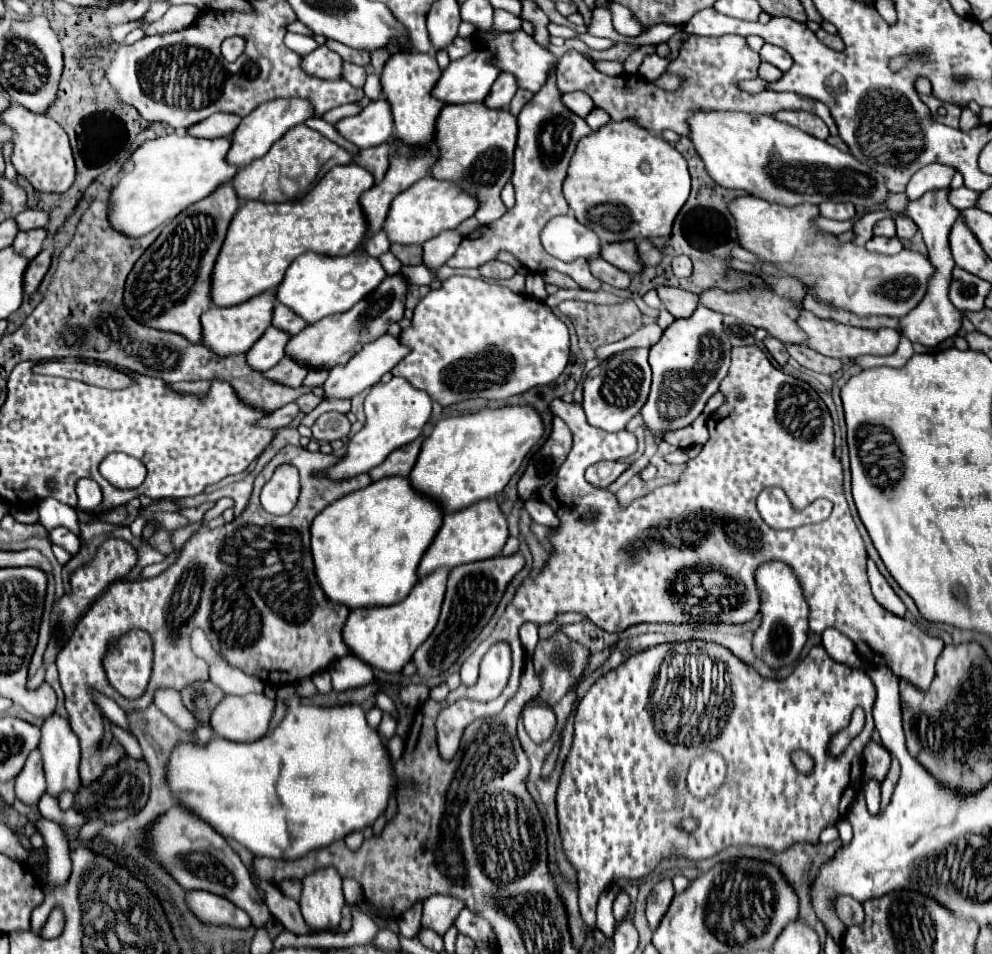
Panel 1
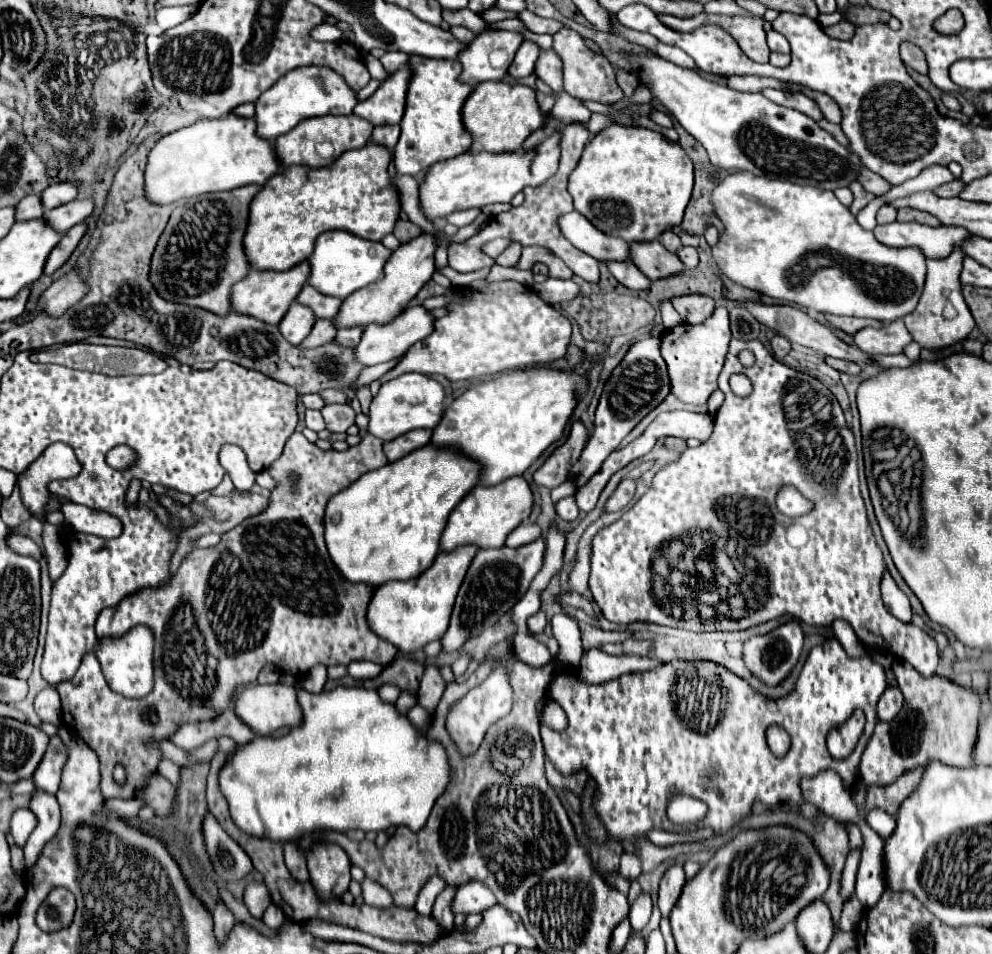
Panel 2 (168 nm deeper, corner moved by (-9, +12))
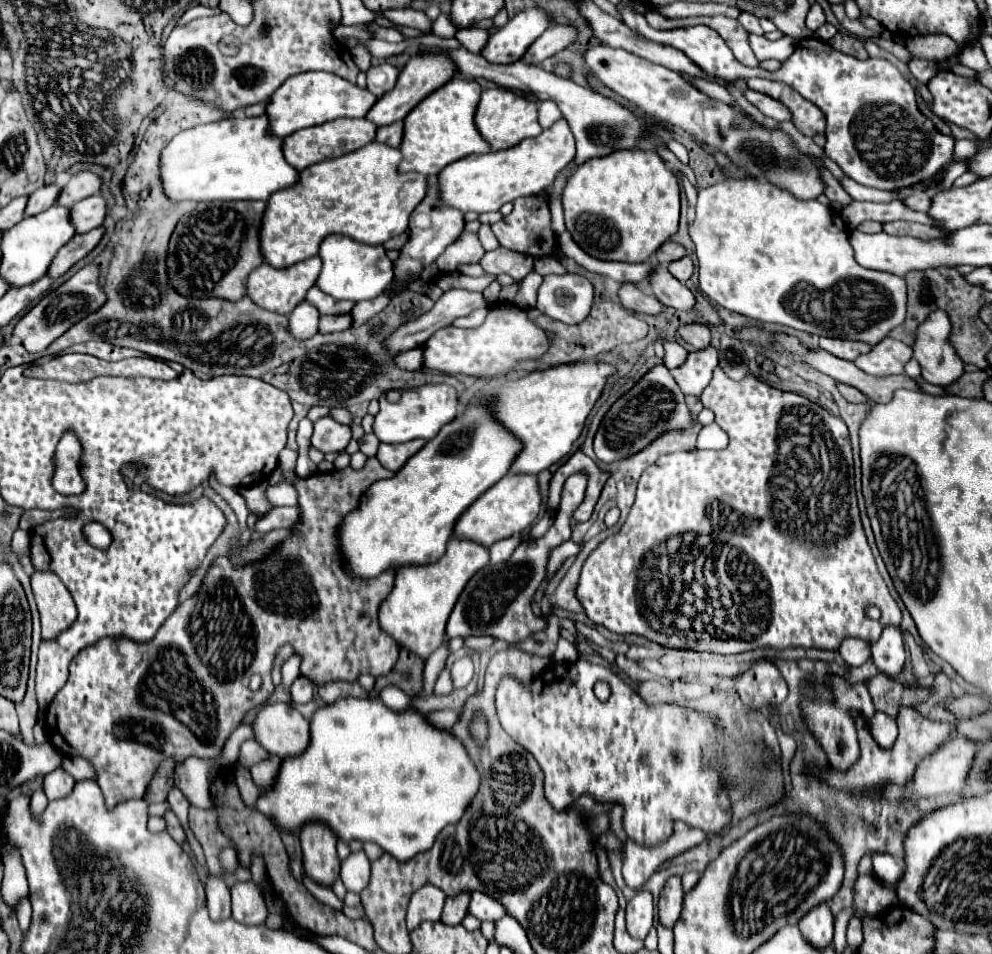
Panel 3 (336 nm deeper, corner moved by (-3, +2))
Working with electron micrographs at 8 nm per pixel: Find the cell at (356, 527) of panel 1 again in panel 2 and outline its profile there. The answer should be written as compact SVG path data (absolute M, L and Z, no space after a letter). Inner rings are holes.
M424 445L414 453L384 465L376 471L362 475L348 489L340 491L328 501L324 527L326 527L326 545L332 561L344 573L346 579L354 583L372 583L382 585L386 581L408 581L424 573L440 549L440 535L446 527L448 515L452 509L480 483L482 465L462 451Z

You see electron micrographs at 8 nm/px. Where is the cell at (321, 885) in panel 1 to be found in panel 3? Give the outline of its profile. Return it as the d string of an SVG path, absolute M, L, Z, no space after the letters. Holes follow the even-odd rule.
M308 823L300 829L304 873L318 885L332 887L340 877L336 841L336 835L322 823Z

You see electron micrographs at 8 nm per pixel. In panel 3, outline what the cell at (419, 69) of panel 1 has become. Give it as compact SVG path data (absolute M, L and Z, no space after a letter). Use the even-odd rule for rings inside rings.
M456 75L456 79L452 77L446 85L438 87L436 91L432 91L432 95L420 101L404 119L404 137L400 145L402 161L398 171L436 175L452 161L458 161L472 153L488 153L490 147L474 125L474 111L480 101L480 93L482 89L476 81L460 79Z

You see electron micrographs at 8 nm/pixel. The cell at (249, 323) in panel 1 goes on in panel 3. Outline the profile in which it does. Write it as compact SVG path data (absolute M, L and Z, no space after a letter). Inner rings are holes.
M310 257L306 261L300 261L292 267L286 269L274 269L268 263L262 263L260 267L256 267L248 279L246 279L246 295L252 299L254 305L278 313L278 315L288 315L298 303L304 301L306 291L316 283L320 273L320 259L318 257Z

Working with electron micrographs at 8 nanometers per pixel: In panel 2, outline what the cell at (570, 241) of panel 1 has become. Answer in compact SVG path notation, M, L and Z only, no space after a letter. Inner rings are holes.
M562 215L560 229L564 237L586 255L598 261L630 261L630 243L598 231L590 221Z

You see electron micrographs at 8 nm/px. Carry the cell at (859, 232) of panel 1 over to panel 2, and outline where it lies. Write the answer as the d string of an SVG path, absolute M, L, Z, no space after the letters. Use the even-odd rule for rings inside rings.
M954 249L950 257L946 259L928 259L928 275L926 275L926 287L924 293L918 301L918 307L914 313L904 317L904 323L914 337L914 341L930 351L940 351L946 349L958 341L964 341L970 331L976 327L974 317L964 303L964 297L960 293L960 271L962 271L962 249ZM950 301L950 309L954 309L952 317L946 315L946 305Z

